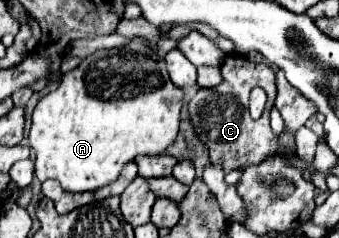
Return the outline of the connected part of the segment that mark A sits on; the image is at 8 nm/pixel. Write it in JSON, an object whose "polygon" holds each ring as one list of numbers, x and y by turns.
{"polygon":[[135,37,135,39,129,41,127,47,95,51,87,59,83,59,77,69,73,69,69,73,63,73,63,77,59,81,59,87,55,91,51,91,49,95,45,95,37,103,35,113,33,113,33,125,31,125,31,131,29,131,29,143,35,149,35,175,37,175,37,179,41,183,47,181,47,179,55,179,55,181,61,183,61,187,65,191,71,191,71,193,93,191,93,189,99,189,103,185,113,183,117,179,117,175,121,173,121,169,125,167,125,163,133,161,137,155,161,155,175,141,177,131,179,131,179,111,181,111,181,103,183,103,183,91,179,87,173,87,173,83,169,83,165,61,155,51,151,51,149,47,145,47,143,41,145,41,143,37]]}

